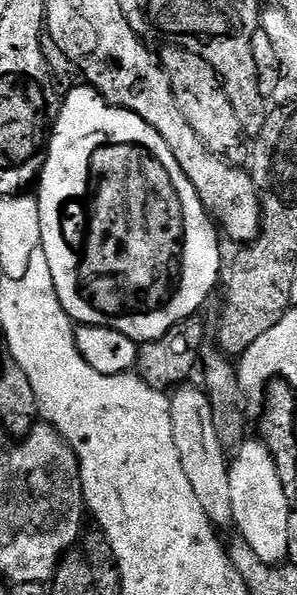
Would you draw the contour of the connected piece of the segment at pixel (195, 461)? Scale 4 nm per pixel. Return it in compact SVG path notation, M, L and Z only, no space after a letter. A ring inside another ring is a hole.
M187 382L173 389L170 396L172 438L176 438L180 466L184 466L184 474L188 474L188 483L192 485L192 494L196 494L204 514L208 514L211 524L219 529L229 529L234 522L232 498L228 490L230 460L227 453L226 456L222 453L224 445L214 425L214 407L210 405L210 397L201 387L193 388L192 385Z

